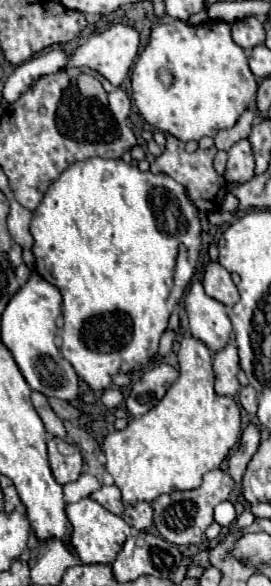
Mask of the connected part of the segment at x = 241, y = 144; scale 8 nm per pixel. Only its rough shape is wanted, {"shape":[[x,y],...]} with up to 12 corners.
{"shape":[[248,139],[228,151],[226,183],[254,177],[254,155]]}

